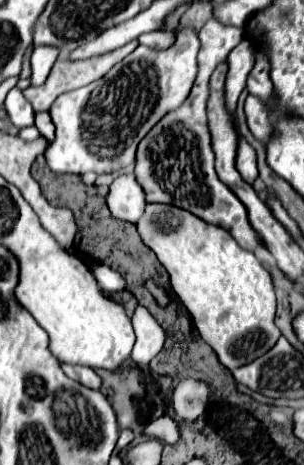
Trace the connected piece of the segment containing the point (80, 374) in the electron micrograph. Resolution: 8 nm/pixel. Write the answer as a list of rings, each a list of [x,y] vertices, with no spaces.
[[[61,363],[61,369],[73,381],[79,381],[79,383],[83,383],[87,387],[93,387],[93,389],[101,389],[101,379],[91,367],[79,367],[79,365],[71,365],[71,363]]]

